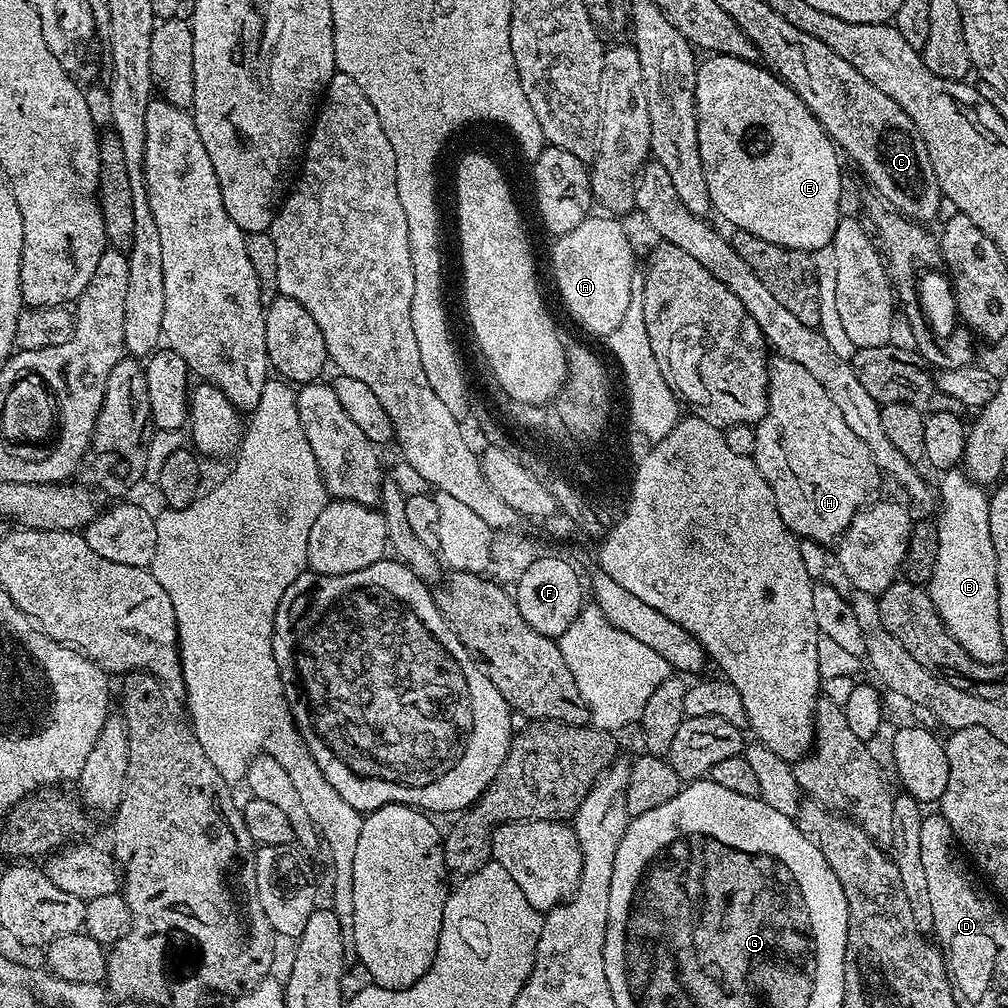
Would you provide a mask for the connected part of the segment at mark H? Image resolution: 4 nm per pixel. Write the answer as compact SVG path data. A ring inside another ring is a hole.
M776 358L769 363L768 405L764 411L763 418L756 421L754 429L756 437L754 438L754 450L751 458L756 464L756 469L762 474L762 478L766 478L770 490L774 494L774 502L778 506L778 514L785 526L792 531L793 536L813 540L825 546L831 545L833 542L839 541L841 534L848 529L854 517L863 508L868 507L869 504L877 499L878 493L876 491L880 488L882 473L874 462L874 454L870 454L870 450L866 447L866 442L862 442L862 438L857 438L854 430L850 430L850 426L846 426L846 421L842 418L842 410L838 410L838 406L834 406L834 402L830 402L830 394L826 394L826 390L822 390L822 385L804 367L798 366L798 362Z

